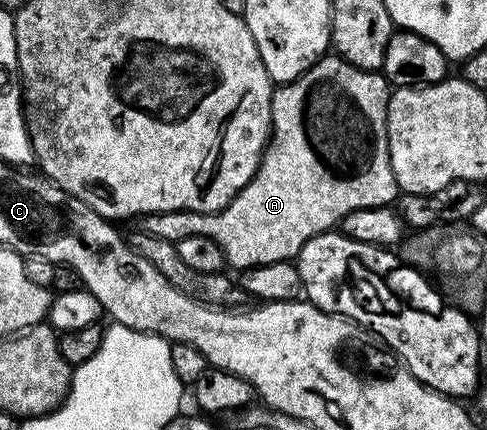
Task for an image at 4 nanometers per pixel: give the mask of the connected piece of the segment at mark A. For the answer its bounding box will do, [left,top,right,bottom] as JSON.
[143,56,399,272]

